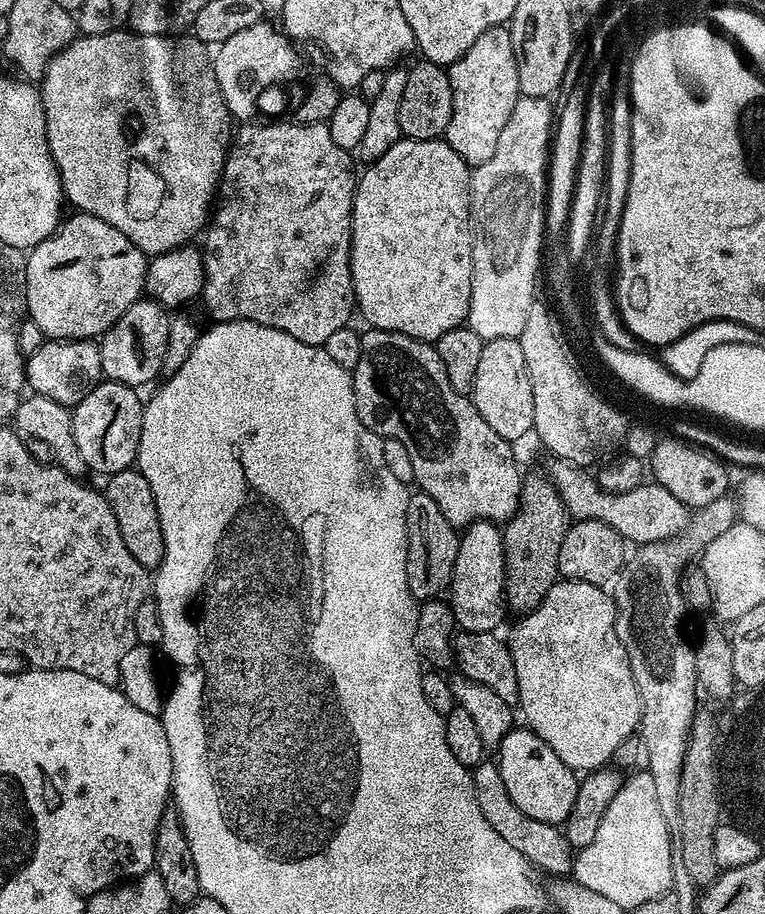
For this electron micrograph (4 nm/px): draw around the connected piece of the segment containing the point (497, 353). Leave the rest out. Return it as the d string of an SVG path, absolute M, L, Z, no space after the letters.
M517 337L484 341L470 399L478 414L482 414L486 423L502 438L517 442L527 432L529 435L533 431L534 393L530 391L530 374L526 370L526 358Z

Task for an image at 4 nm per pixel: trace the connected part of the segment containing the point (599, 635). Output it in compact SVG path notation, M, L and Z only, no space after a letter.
M557 580L554 586L550 586L550 594L542 598L542 602L534 609L533 612L525 612L519 617L516 629L512 632L510 647L512 657L514 658L514 674L518 674L518 690L520 691L519 711L524 711L523 723L531 728L566 766L571 768L577 774L587 774L595 772L598 768L603 768L610 761L614 750L628 738L630 738L637 729L640 728L640 716L643 710L643 702L640 701L638 686L635 684L634 670L631 669L631 659L624 649L622 641L619 640L618 634L615 633L616 615L618 613L618 604L608 597L609 593L598 586L590 586L590 582L578 582L577 580Z

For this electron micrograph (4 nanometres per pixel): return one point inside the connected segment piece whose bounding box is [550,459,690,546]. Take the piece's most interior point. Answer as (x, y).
(647, 514)

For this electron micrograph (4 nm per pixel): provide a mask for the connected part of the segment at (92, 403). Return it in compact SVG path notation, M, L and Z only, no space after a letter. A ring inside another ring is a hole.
M105 379L71 409L74 442L93 473L111 474L135 465L144 421L145 401L140 395L135 388Z

